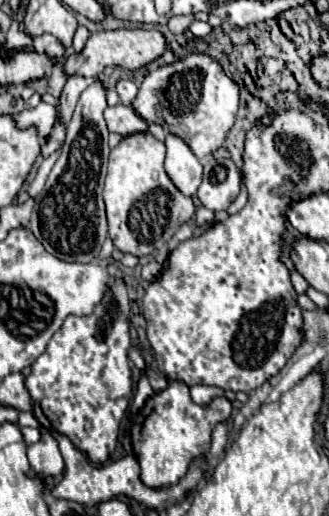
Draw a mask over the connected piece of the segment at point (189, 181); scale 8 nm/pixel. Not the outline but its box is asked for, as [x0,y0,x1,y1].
[164,133,202,195]

